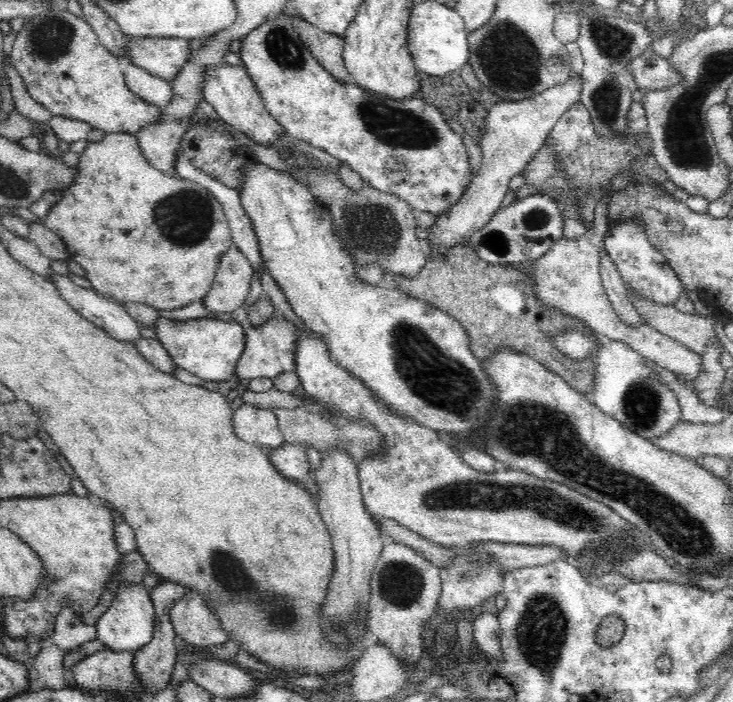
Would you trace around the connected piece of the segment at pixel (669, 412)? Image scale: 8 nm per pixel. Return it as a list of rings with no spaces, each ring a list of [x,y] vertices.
[[[604,339],[594,358],[597,369],[590,401],[602,412],[613,416],[642,438],[651,439],[666,434],[682,418],[678,396],[662,380],[658,370],[646,364],[644,357],[622,341]]]

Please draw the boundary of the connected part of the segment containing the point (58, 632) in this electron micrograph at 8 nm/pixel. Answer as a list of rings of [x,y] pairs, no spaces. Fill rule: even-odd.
[[[69,606],[62,608],[62,612],[58,613],[54,625],[52,640],[65,653],[65,656],[77,646],[97,639],[96,626],[85,624],[82,615],[79,616]]]

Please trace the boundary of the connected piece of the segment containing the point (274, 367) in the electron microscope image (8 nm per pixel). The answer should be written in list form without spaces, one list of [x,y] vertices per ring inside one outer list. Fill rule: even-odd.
[[[283,316],[272,317],[262,326],[251,326],[244,332],[244,350],[236,370],[235,377],[244,380],[254,378],[276,378],[286,372],[295,372],[295,352],[297,349],[297,327]]]

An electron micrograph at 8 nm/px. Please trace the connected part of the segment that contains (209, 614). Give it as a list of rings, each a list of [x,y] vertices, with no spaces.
[[[190,592],[171,609],[171,622],[175,636],[188,645],[216,646],[229,641],[215,610],[205,602],[205,596]]]

